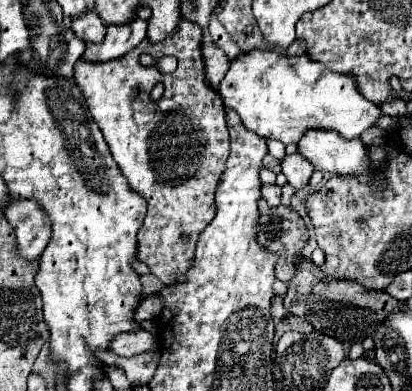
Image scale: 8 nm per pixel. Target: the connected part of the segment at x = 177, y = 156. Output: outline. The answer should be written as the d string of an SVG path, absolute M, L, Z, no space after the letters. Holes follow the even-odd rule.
M180 21L178 29L170 37L166 37L166 41L150 43L148 39L144 39L130 53L118 57L118 61L92 65L90 61L78 59L74 65L74 79L82 89L88 101L88 109L94 121L100 125L116 163L120 165L132 189L148 199L148 213L142 229L138 231L136 259L148 265L150 273L156 275L164 285L176 285L178 275L186 273L194 265L196 241L216 215L214 193L226 169L226 157L230 155L224 103L220 95L206 85L200 37L202 29L198 25L190 21ZM142 53L148 53L154 61L166 55L174 55L178 59L178 69L172 75L164 75L156 69L156 65L142 67L138 61ZM158 83L164 85L164 95L160 101L152 101L150 93ZM182 233L188 233L188 241L182 241Z

